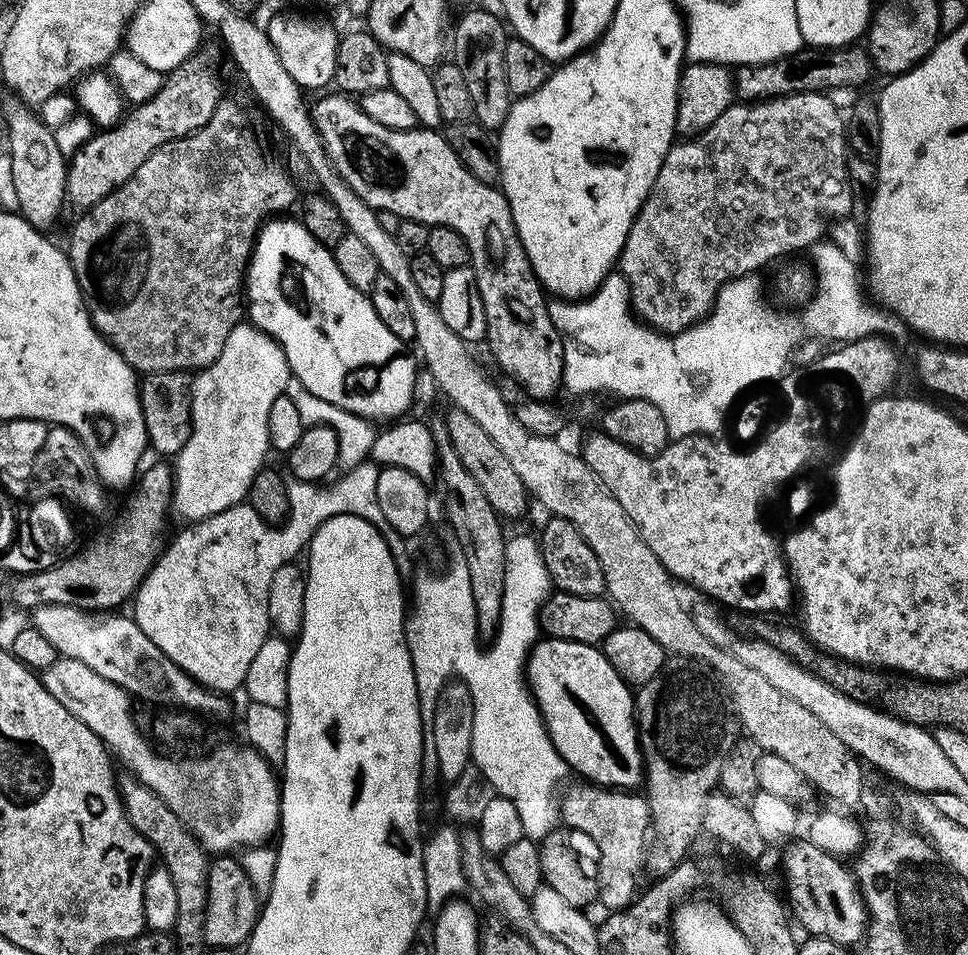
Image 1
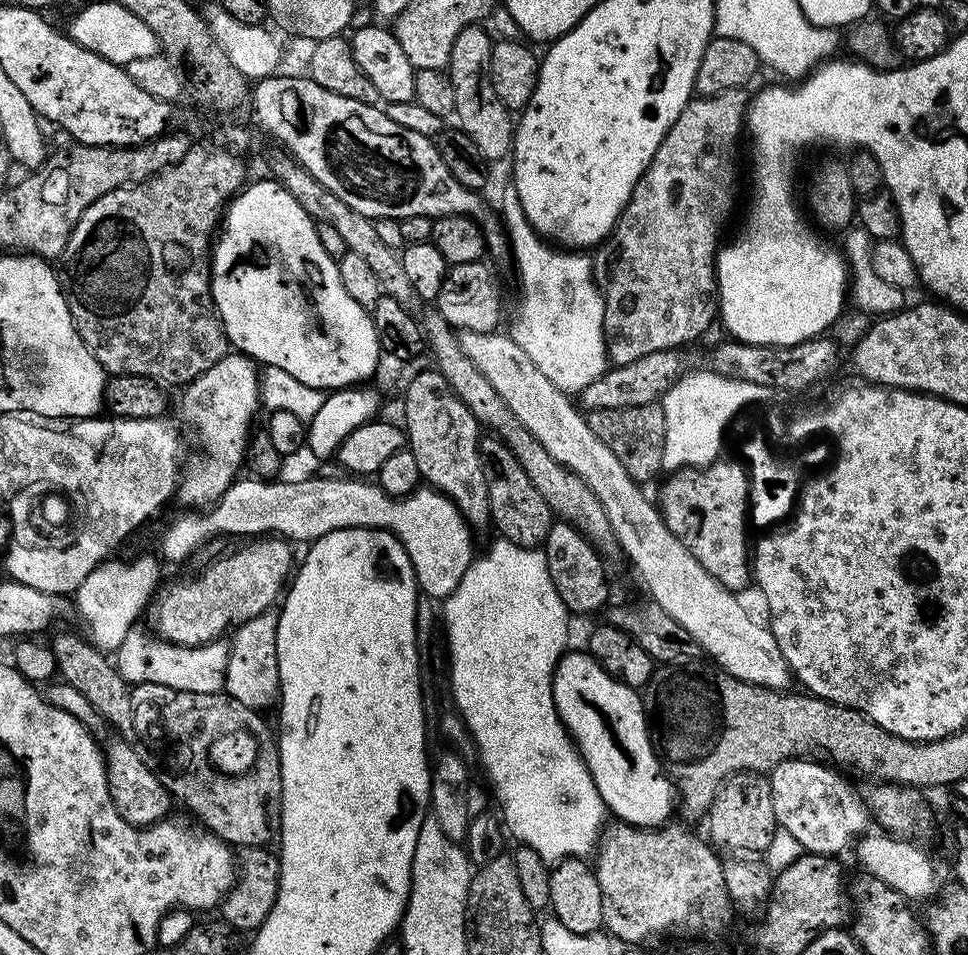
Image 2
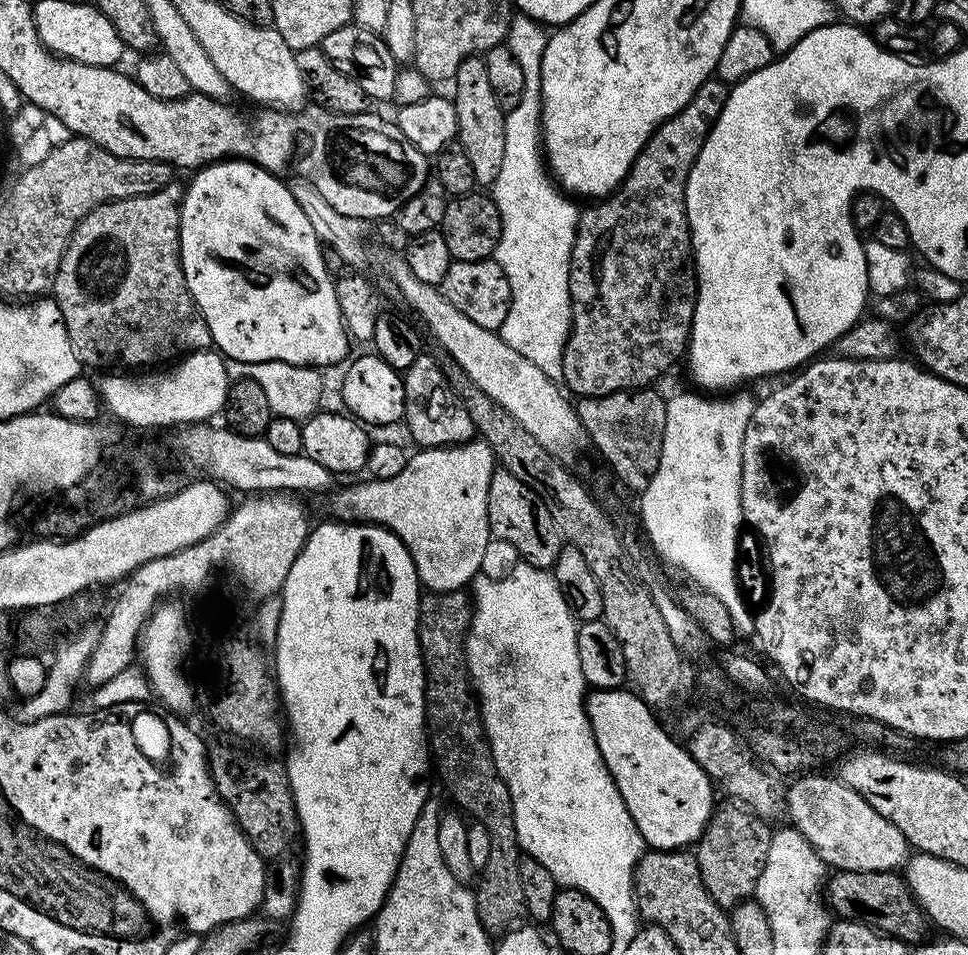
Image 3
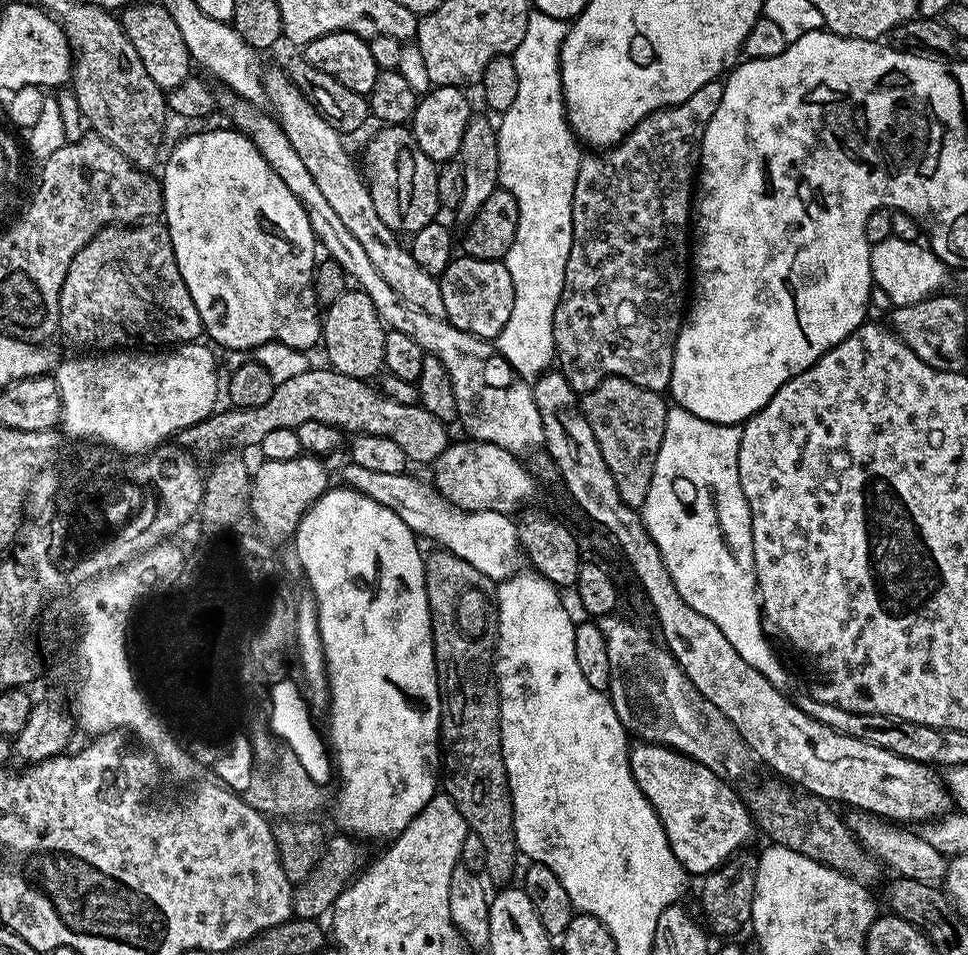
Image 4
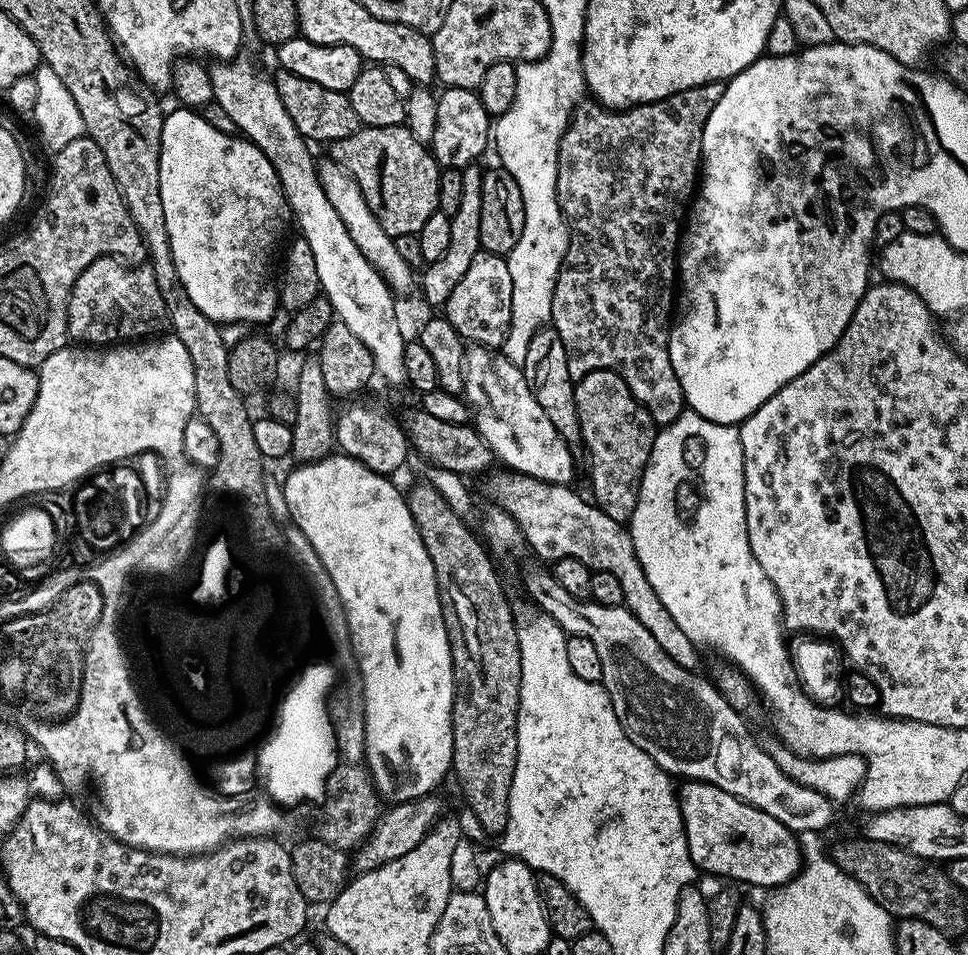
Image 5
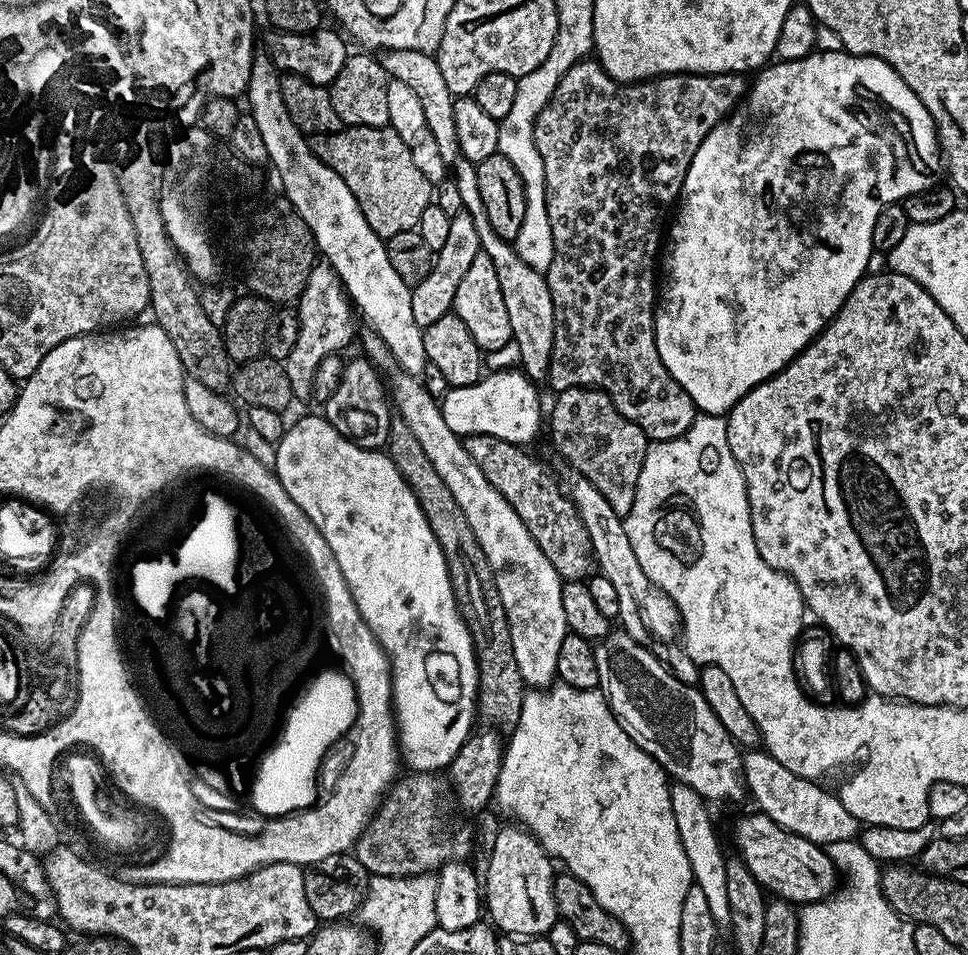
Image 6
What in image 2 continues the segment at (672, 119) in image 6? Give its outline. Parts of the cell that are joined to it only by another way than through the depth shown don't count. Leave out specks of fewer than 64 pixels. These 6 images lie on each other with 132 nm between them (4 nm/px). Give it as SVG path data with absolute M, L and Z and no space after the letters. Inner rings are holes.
M731 88L722 90L713 96L697 95L688 101L682 114L678 114L674 126L670 126L666 138L662 138L662 146L658 146L650 166L646 166L642 178L634 186L628 199L628 205L622 210L616 227L613 228L607 240L595 249L592 275L596 281L596 287L600 289L600 294L604 298L604 339L608 346L609 361L613 365L638 362L638 358L642 358L646 354L683 349L683 344L698 339L711 326L712 320L714 324L717 319L716 253L722 247L720 231L723 230L724 223L727 222L728 215L732 212L732 203L736 200L736 147L740 144L740 135L743 137L746 132L746 117L750 103L749 93L746 93L744 88Z

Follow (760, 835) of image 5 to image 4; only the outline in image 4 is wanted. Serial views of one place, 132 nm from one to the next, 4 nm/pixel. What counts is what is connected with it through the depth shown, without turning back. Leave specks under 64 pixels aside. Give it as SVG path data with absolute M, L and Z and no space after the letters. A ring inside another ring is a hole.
M637 743L628 757L634 782L638 782L650 806L654 806L685 873L692 875L693 872L697 878L707 876L737 855L751 838L754 821L747 803L732 789L735 787L714 774L714 770L660 744Z

